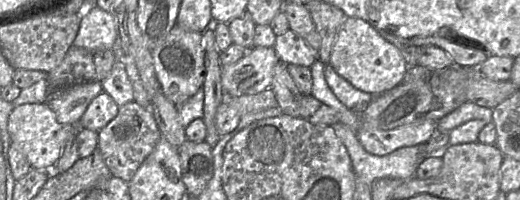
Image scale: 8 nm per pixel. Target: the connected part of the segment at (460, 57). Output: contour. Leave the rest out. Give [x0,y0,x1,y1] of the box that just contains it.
[410,36,490,67]

